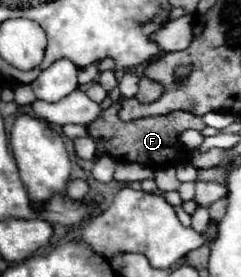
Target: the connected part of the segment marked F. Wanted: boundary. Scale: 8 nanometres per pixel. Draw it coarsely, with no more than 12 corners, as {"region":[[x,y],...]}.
{"region":[[117,104],[87,126],[101,154],[141,164],[179,158],[191,112],[123,122]]}

